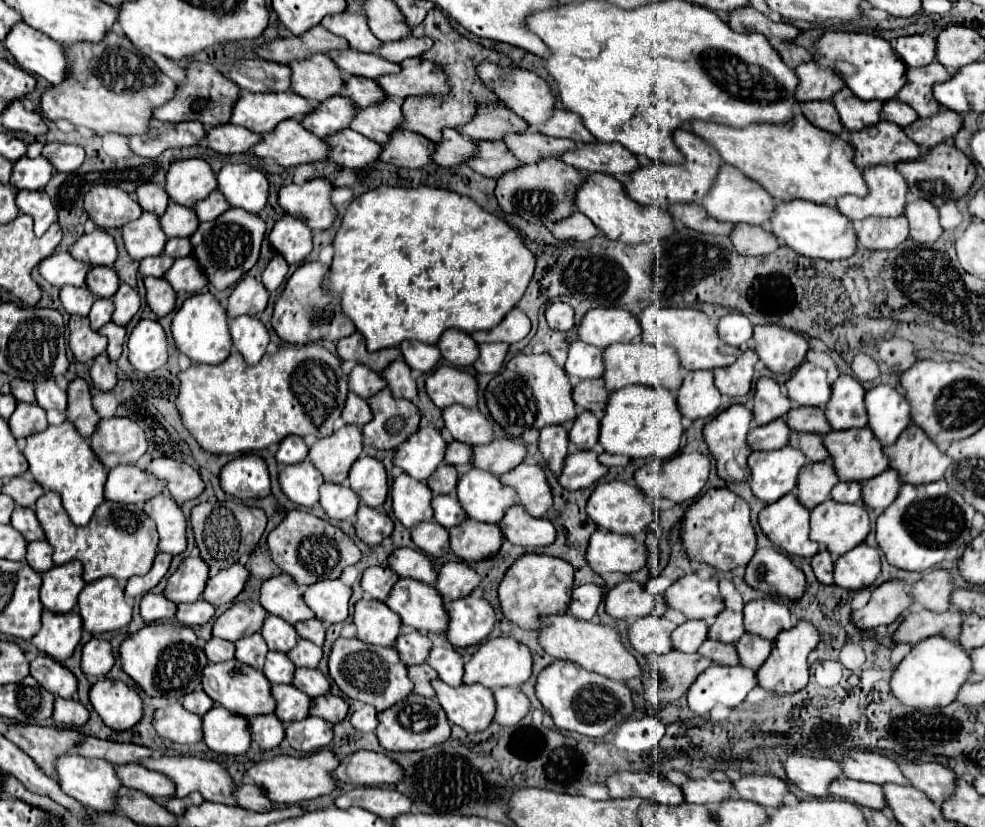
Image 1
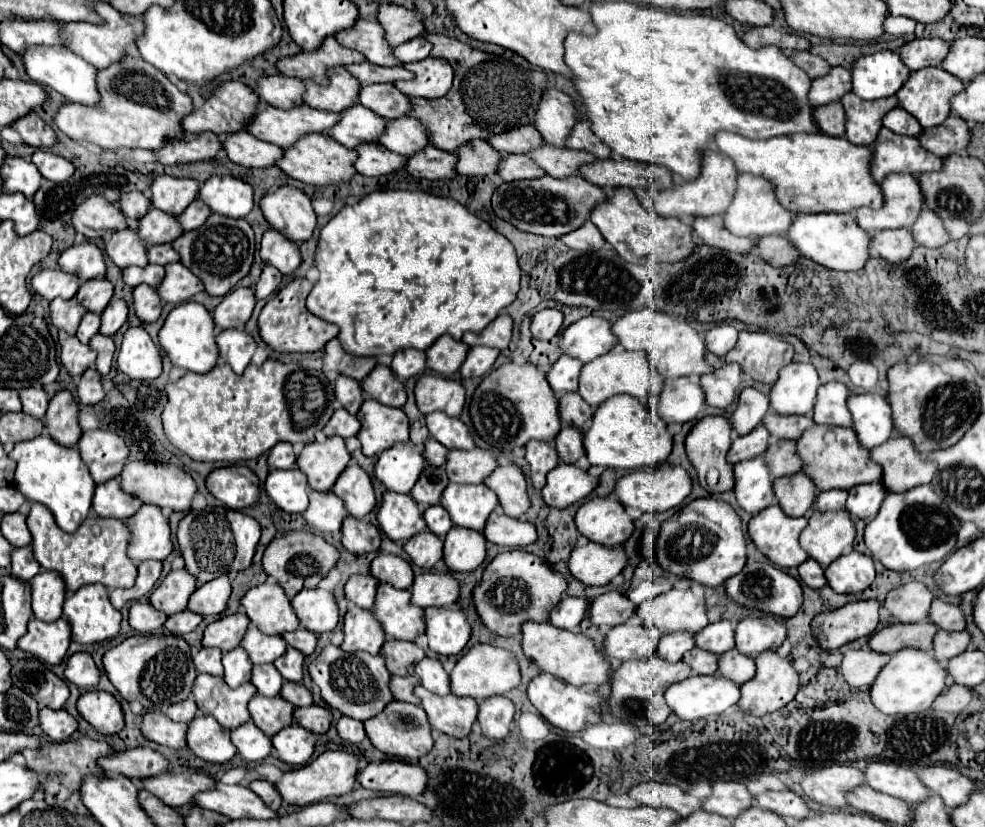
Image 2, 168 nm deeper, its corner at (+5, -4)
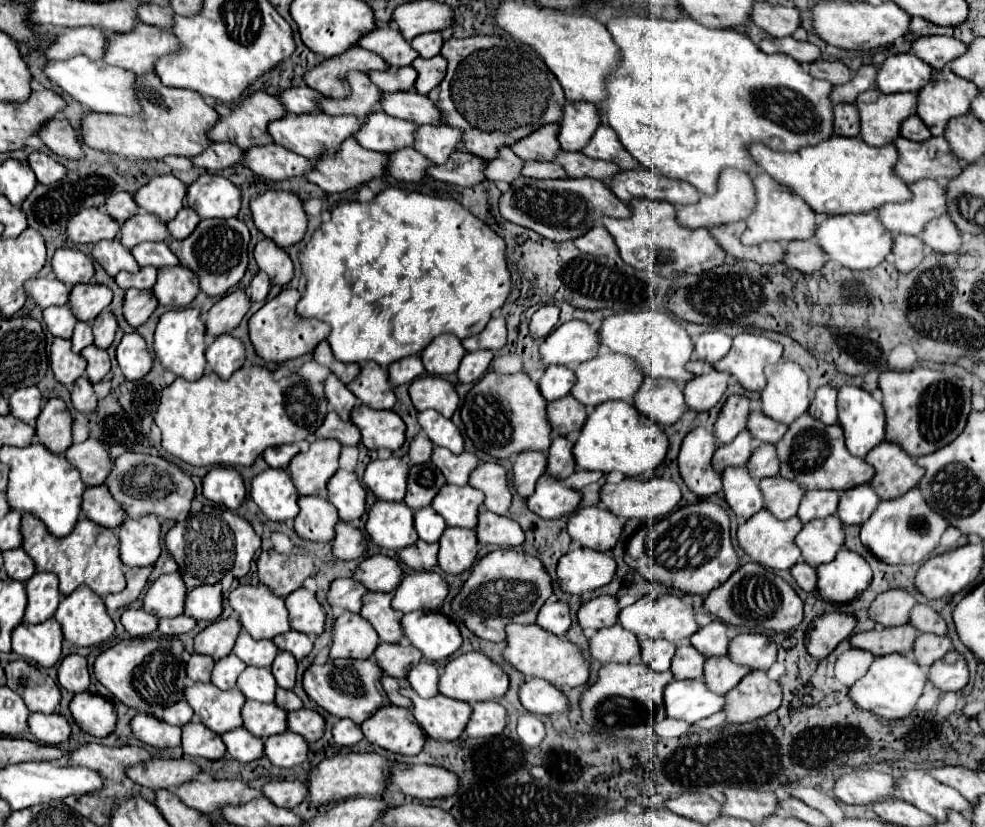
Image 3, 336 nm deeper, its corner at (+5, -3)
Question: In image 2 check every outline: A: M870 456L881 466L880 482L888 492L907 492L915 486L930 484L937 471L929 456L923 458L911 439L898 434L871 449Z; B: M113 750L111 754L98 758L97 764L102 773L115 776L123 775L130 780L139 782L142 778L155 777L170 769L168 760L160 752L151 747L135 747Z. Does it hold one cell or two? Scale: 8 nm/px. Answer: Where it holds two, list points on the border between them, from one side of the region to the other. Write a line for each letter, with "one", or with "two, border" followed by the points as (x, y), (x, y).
A: one
B: one

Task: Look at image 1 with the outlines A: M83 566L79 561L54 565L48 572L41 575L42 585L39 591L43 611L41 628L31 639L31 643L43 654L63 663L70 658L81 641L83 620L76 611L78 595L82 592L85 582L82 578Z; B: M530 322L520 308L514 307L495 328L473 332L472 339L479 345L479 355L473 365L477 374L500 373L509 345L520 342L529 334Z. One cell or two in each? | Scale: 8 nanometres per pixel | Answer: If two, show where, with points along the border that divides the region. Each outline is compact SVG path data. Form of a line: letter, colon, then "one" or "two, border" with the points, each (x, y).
A: two, border (43, 609), (48, 609), (52, 612), (75, 610)
B: two, border (478, 344), (496, 341), (504, 341), (509, 344)

